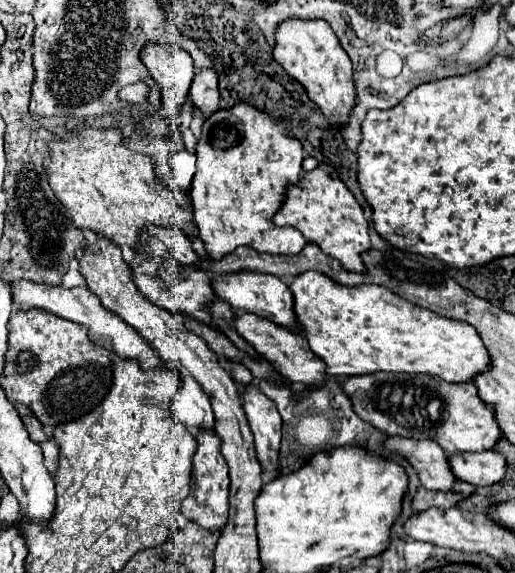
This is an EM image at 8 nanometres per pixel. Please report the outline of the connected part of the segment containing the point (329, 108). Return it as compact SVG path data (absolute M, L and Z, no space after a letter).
M287 18L279 22L275 30L273 56L295 80L307 88L311 100L323 110L333 126L347 122L347 116L355 104L351 58L341 48L339 38L325 20Z

